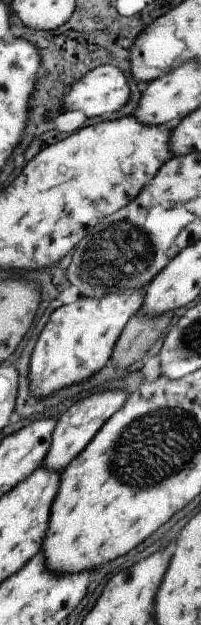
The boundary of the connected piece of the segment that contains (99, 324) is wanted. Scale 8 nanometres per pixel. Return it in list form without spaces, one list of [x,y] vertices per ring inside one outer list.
[[[145,287],[141,290],[128,290],[127,294],[110,294],[103,298],[79,298],[76,303],[61,305],[59,309],[51,313],[47,325],[43,327],[39,339],[35,342],[35,349],[29,361],[29,385],[31,385],[31,395],[37,399],[49,397],[59,389],[74,386],[74,389],[81,389],[86,379],[93,377],[103,369],[110,360],[115,348],[115,343],[119,340],[123,329],[127,323],[139,313],[144,299]]]

